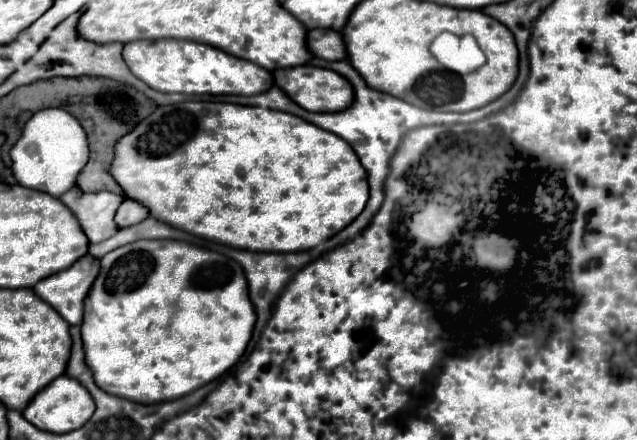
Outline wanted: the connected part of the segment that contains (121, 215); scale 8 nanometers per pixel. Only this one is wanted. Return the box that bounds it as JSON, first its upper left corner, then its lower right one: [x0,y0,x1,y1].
[114,200,148,228]

